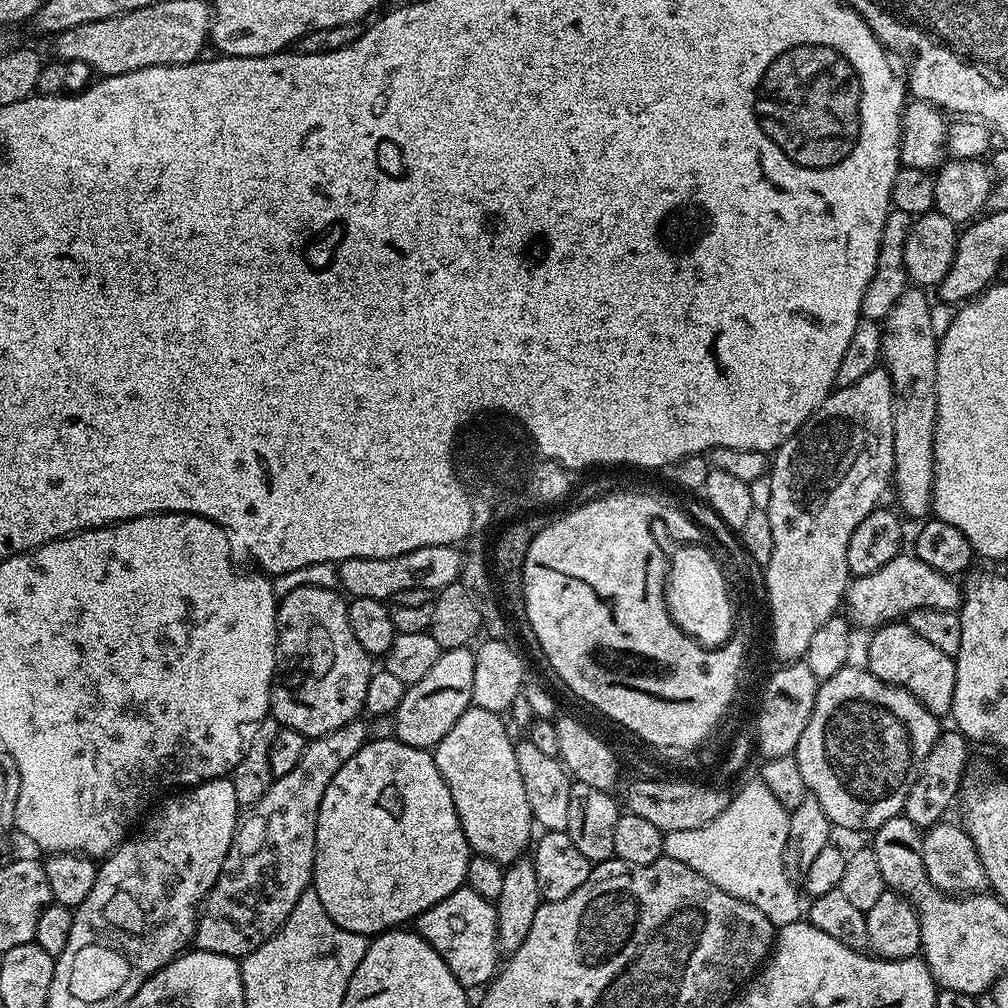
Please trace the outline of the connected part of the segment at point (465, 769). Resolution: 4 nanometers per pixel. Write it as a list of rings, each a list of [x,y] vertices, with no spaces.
[[[475,706],[468,708],[462,718],[458,718],[454,726],[450,726],[450,734],[446,734],[446,738],[436,744],[434,755],[438,770],[450,790],[450,798],[454,798],[456,813],[469,849],[475,855],[494,858],[498,863],[507,866],[529,851],[534,840],[534,821],[530,802],[526,802],[526,786],[522,786],[522,774],[518,770],[516,744],[508,737],[508,728],[500,720],[503,719],[490,710]]]

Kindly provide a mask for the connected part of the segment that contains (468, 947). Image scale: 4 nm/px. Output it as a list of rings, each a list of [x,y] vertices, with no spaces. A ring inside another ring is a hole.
[[[467,886],[454,890],[442,902],[430,906],[414,921],[414,931],[450,966],[454,978],[466,990],[483,989],[498,971],[498,918],[493,901],[474,894]]]

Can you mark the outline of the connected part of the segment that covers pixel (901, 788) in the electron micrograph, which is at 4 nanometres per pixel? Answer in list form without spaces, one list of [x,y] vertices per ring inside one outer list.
[[[847,667],[838,670],[838,674],[834,674],[834,678],[823,681],[817,687],[812,717],[806,726],[806,730],[802,730],[802,738],[798,738],[798,746],[794,755],[797,760],[798,769],[800,769],[802,774],[802,782],[805,783],[811,799],[817,800],[822,806],[822,810],[826,810],[829,820],[832,821],[837,829],[869,828],[869,830],[875,830],[881,828],[887,820],[903,813],[906,794],[910,794],[910,786],[914,786],[916,776],[922,770],[922,766],[926,762],[926,758],[930,754],[934,742],[940,737],[942,731],[942,725],[940,724],[941,721],[934,713],[926,710],[926,706],[922,706],[922,702],[918,702],[918,698],[914,698],[914,694],[910,694],[905,688],[895,688],[892,684],[882,683],[867,668],[852,669]]]

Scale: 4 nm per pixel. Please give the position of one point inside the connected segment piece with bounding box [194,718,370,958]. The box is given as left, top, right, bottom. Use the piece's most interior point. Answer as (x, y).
(269, 865)

